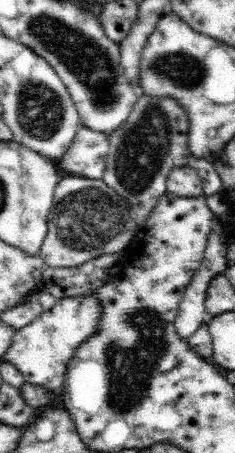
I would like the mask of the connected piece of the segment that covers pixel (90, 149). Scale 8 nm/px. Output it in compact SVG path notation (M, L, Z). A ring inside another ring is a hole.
M81 126L72 143L68 144L67 151L56 163L58 169L68 171L70 175L100 180L106 169L108 153L108 136Z

